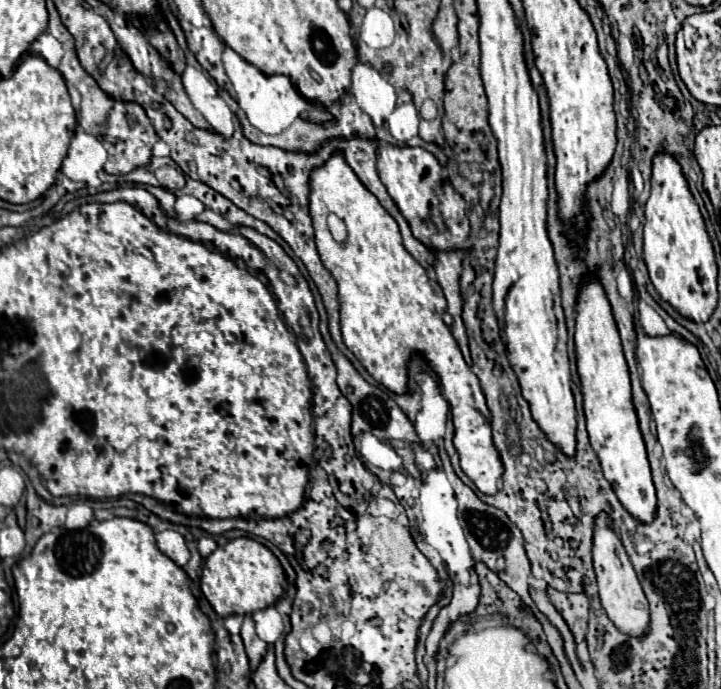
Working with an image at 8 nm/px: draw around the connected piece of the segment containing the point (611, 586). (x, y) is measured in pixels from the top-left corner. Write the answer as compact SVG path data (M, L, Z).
M598 513L594 517L594 545L592 545L592 553L594 553L594 571L598 577L598 591L600 591L600 599L602 599L602 607L606 611L606 615L614 621L614 625L628 635L642 635L646 633L650 615L648 615L648 601L644 597L644 591L640 587L640 581L634 573L634 567L630 563L630 557L616 533L616 529L612 527L612 517L608 513Z

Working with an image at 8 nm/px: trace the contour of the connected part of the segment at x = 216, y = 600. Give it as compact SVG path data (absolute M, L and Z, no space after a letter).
M238 537L226 545L220 545L204 559L200 589L220 617L250 615L258 609L264 609L266 605L276 603L276 599L282 595L282 579L284 569L268 547L256 539Z

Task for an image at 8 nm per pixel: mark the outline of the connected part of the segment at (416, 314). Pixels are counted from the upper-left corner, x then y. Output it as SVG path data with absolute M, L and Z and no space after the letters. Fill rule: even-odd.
M340 153L332 155L326 165L314 169L310 179L310 215L316 229L316 247L324 267L334 275L338 283L338 299L340 299L340 323L342 323L342 339L344 345L356 355L362 367L386 389L394 391L396 395L408 393L408 365L414 355L422 355L428 367L438 375L442 393L450 405L452 423L454 423L454 447L460 455L460 467L474 481L474 485L484 495L496 495L502 485L504 463L492 439L492 425L490 425L490 409L486 405L486 397L482 393L478 377L472 373L470 365L466 365L462 351L444 323L446 313L446 297L436 279L432 279L426 269L404 249L402 237L398 231L398 223L386 213L386 209L378 203L378 199L358 181L354 171L346 165ZM328 215L338 215L348 227L348 241L346 247L338 247L328 229Z

